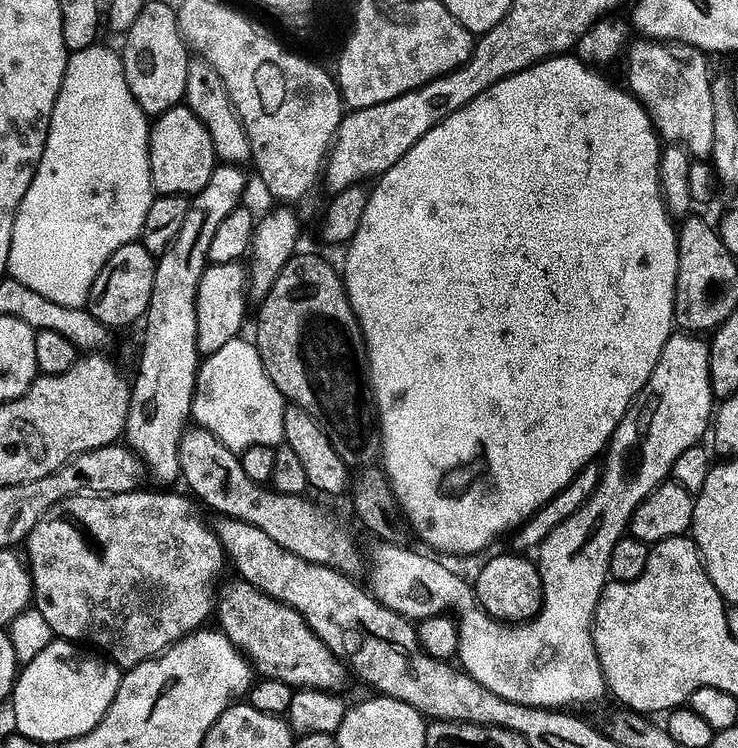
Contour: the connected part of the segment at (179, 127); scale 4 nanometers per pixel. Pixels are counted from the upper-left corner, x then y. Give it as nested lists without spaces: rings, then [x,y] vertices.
[[[187,106],[155,117],[148,134],[148,149],[152,191],[161,196],[196,196],[206,190],[206,182],[210,182],[218,166],[210,132]]]

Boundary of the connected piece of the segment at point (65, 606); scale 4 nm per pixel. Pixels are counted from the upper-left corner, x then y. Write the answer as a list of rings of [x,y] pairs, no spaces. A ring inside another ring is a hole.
[[[137,490],[127,492],[121,496],[75,496],[69,500],[63,500],[58,506],[54,506],[34,526],[34,530],[28,535],[26,549],[26,567],[30,573],[32,591],[34,593],[35,611],[46,618],[50,625],[53,637],[67,640],[69,642],[79,642],[81,645],[89,646],[93,644],[96,648],[101,648],[107,659],[113,664],[120,665],[121,669],[136,668],[142,662],[154,660],[158,656],[163,656],[173,644],[179,644],[181,640],[189,637],[194,632],[201,631],[208,619],[213,619],[214,609],[218,604],[218,592],[212,583],[226,568],[226,553],[224,547],[220,545],[220,540],[215,531],[206,521],[200,517],[200,512],[184,496],[171,496],[171,491],[156,490],[160,492],[144,492]]]

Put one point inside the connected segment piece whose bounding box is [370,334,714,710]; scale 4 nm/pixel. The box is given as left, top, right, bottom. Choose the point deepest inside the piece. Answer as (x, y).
(550, 662)

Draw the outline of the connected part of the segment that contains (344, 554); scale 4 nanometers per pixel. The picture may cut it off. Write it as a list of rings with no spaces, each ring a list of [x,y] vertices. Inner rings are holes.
[[[199,426],[193,429],[181,437],[180,473],[183,481],[206,505],[227,519],[258,526],[283,549],[312,564],[326,565],[344,575],[356,575],[360,568],[356,542],[336,519],[322,512],[307,497],[282,495],[275,489],[266,489],[261,483],[256,483],[246,475],[241,457],[224,441]]]

